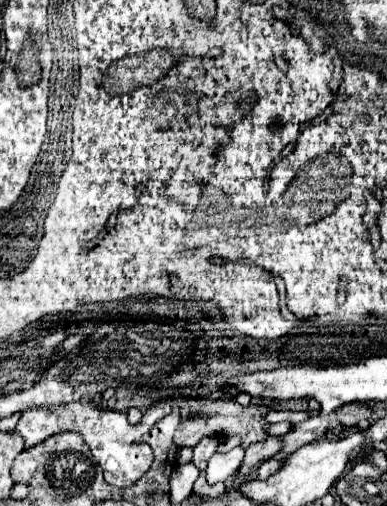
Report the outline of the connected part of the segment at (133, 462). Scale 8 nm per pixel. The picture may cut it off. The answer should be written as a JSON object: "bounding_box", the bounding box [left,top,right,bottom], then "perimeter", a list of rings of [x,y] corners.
{"bounding_box":[16,402,166,488],"perimeter":[[[72,402],[72,404],[54,404],[54,406],[40,406],[40,408],[30,408],[28,412],[22,414],[22,418],[16,424],[16,430],[22,434],[26,448],[40,444],[44,438],[54,436],[58,432],[66,430],[76,430],[86,438],[86,444],[92,450],[92,456],[100,462],[104,470],[104,480],[112,486],[126,488],[132,486],[144,472],[147,472],[153,462],[153,452],[149,445],[137,443],[140,436],[144,436],[156,420],[166,416],[166,410],[160,408],[158,404],[152,404],[144,416],[142,422],[132,426],[126,420],[126,412],[118,410],[104,410],[104,408],[94,408],[82,402]]]}

